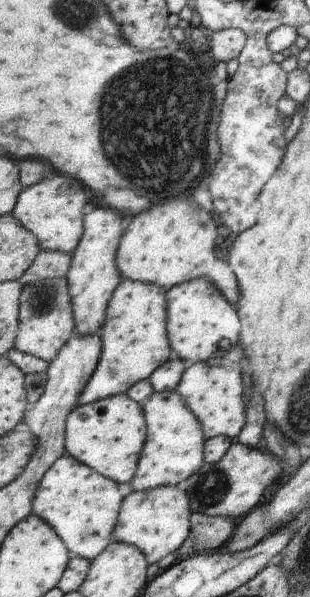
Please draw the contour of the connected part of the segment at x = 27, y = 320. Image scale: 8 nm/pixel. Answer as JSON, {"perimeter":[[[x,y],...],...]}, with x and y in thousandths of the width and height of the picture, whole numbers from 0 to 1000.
{"perimeter":[[[135,420],[100,451],[68,466],[81,479],[65,497],[65,549],[52,581],[74,591],[171,606],[239,563],[239,536],[226,476],[213,469],[232,446],[232,429],[203,422]]]}

